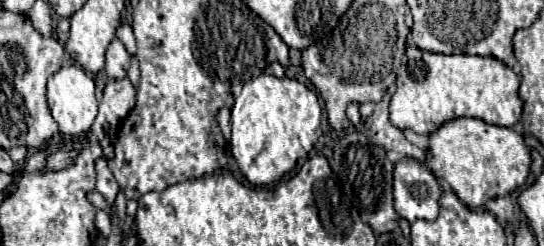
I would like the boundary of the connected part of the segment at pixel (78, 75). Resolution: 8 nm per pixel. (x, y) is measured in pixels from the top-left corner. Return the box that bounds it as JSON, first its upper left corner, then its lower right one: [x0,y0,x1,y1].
[47,65,97,137]

